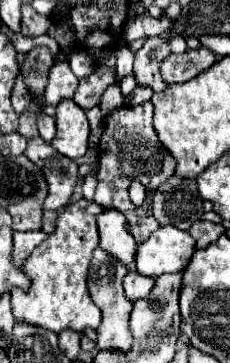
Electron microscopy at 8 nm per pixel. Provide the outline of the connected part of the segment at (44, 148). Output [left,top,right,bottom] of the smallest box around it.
[18,100,78,210]

